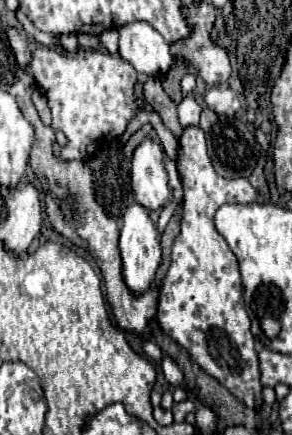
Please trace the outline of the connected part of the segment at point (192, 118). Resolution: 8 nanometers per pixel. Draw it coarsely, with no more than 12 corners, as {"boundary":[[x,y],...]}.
{"boundary":[[192,97],[177,107],[182,127],[198,126],[202,108]]}

